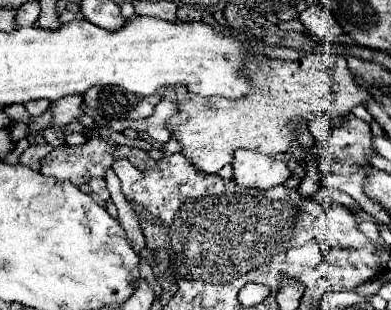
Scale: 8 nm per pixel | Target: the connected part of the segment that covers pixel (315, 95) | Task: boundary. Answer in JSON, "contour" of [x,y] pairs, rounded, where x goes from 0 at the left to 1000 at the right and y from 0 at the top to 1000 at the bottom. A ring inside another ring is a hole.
{"contour":[[[795,171],[765,197],[719,197],[678,184],[662,216],[637,223],[652,294],[606,326],[575,313],[504,313],[473,281],[453,281],[448,319],[458,365],[427,397],[442,442],[463,461],[468,494],[494,519],[509,552],[555,558],[570,532],[591,526],[601,481],[662,481],[683,500],[734,494],[765,468],[770,403],[806,371],[836,371],[857,403],[877,397],[882,365],[903,345],[939,345],[959,313],[944,287],[913,274],[882,184]]]}

